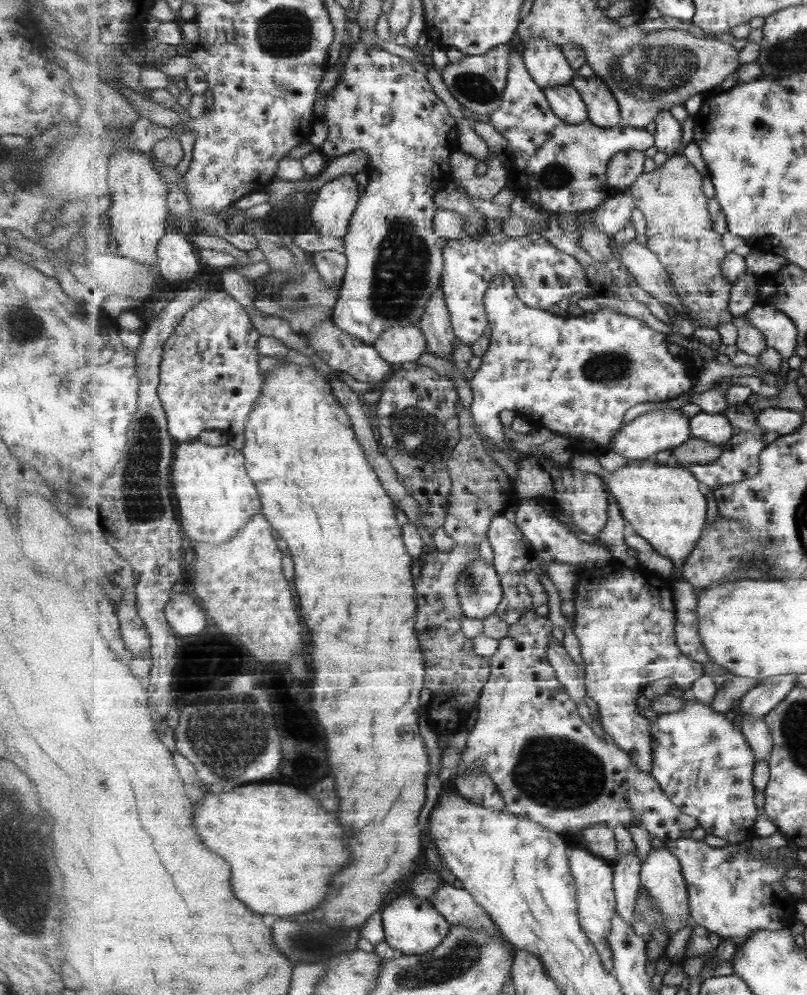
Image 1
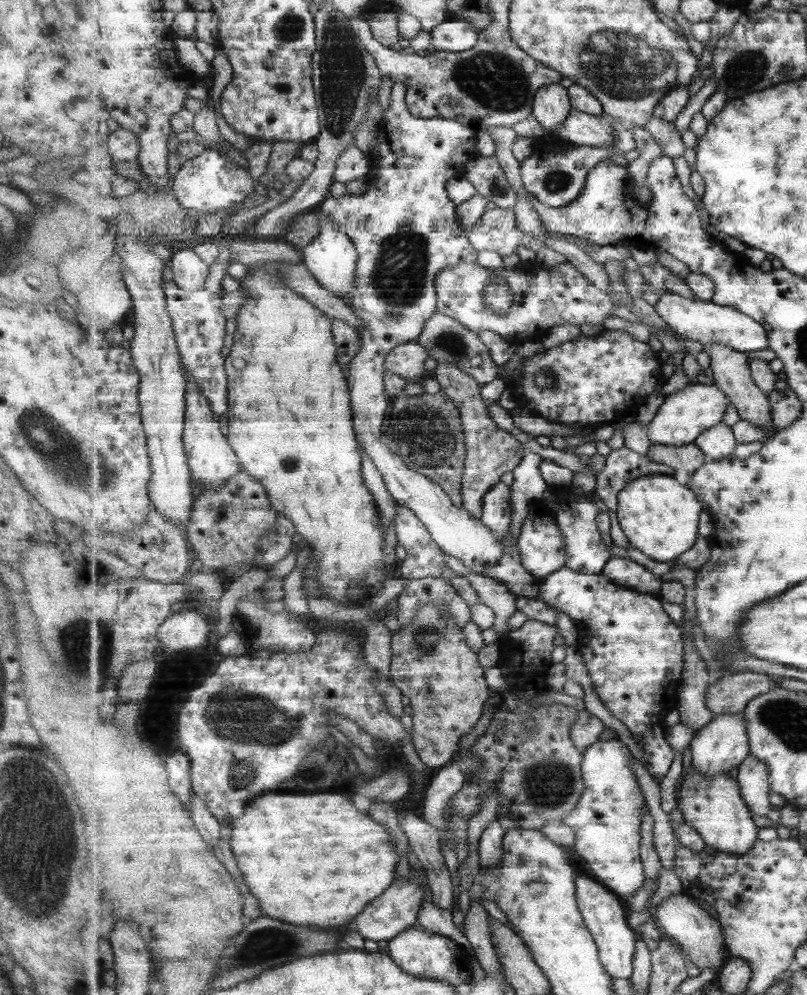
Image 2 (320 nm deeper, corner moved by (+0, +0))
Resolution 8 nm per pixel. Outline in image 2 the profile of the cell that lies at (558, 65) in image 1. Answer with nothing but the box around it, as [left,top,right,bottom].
[534,82,572,135]

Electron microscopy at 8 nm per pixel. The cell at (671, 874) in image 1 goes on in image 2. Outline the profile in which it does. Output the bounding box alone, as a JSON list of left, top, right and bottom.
[656,891,727,971]

